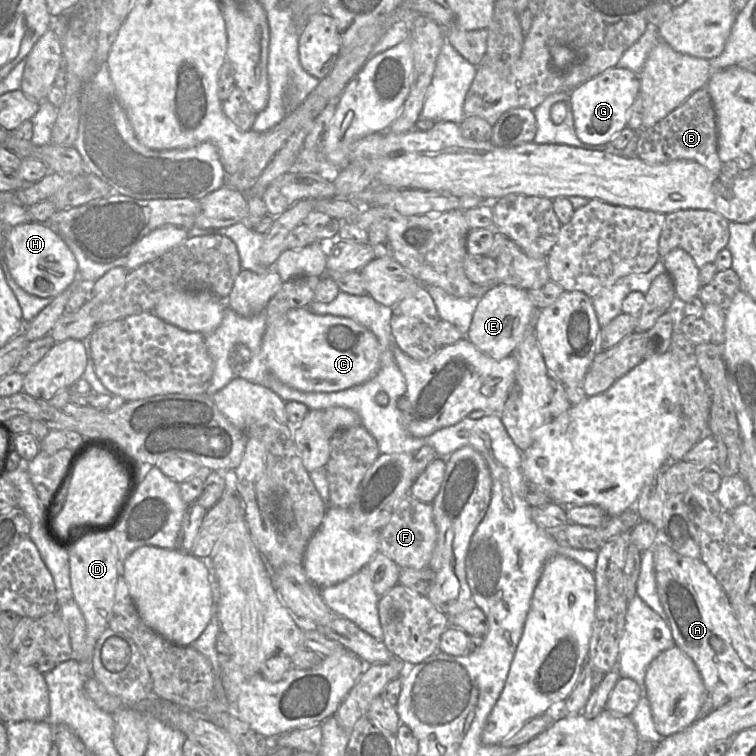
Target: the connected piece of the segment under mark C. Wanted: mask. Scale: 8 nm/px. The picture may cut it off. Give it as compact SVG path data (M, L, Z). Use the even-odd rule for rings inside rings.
M306 307L287 311L268 324L262 350L269 372L303 392L337 392L361 385L376 375L381 349L367 328L345 317L317 315Z

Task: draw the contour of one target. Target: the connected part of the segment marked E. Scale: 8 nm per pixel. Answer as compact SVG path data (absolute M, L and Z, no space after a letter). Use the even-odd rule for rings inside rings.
M495 283L477 300L465 338L484 354L502 360L510 356L522 341L528 328L532 327L538 310L530 300L527 290Z

